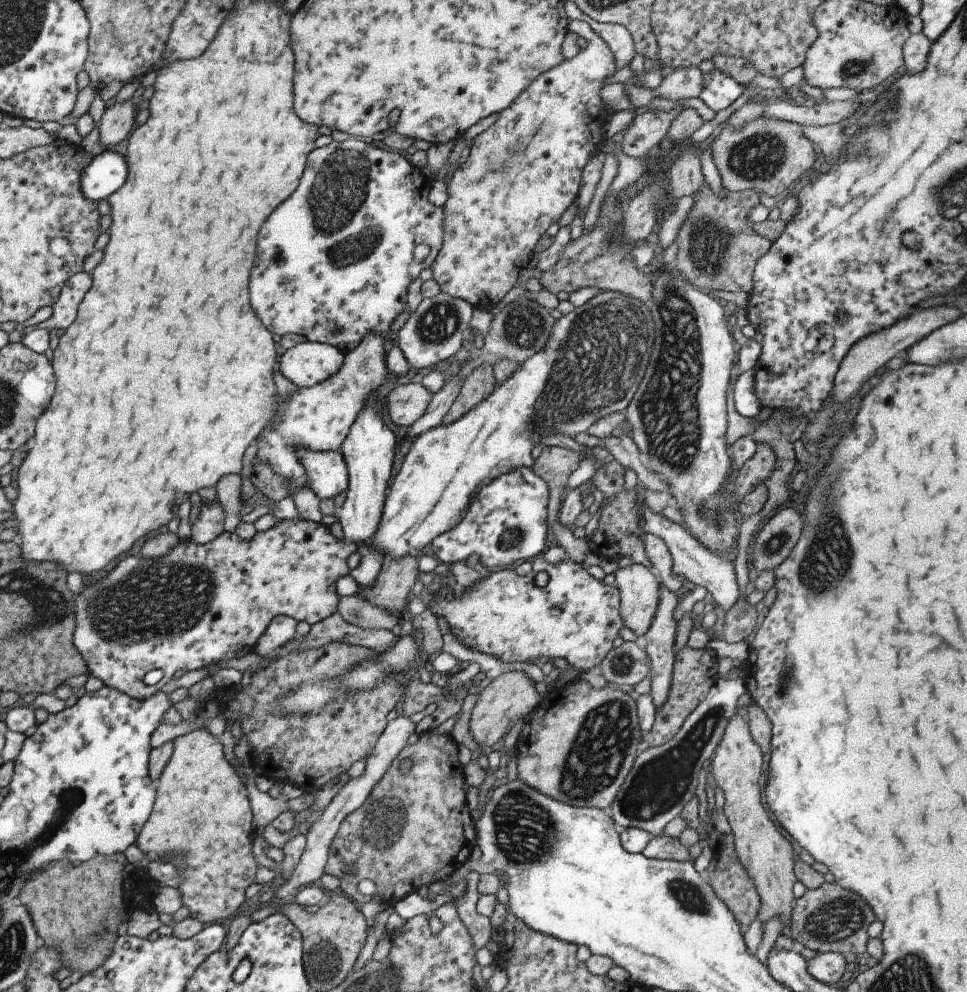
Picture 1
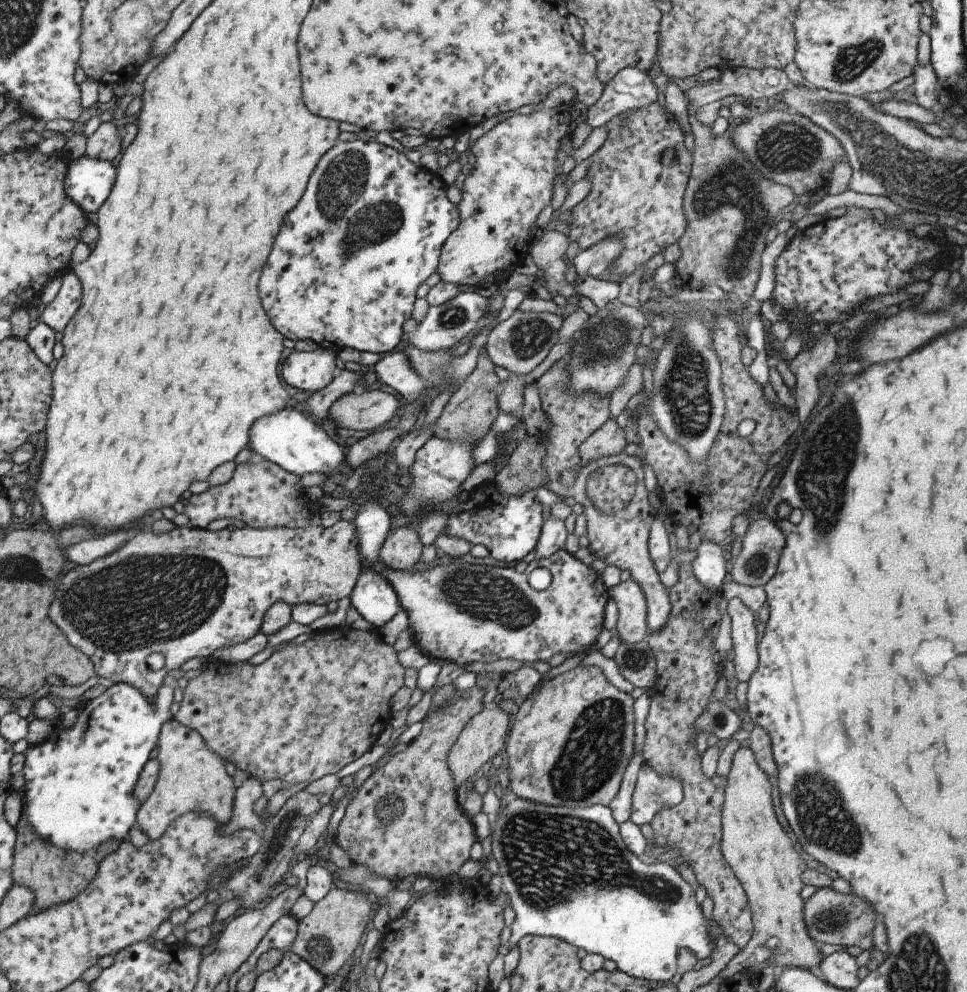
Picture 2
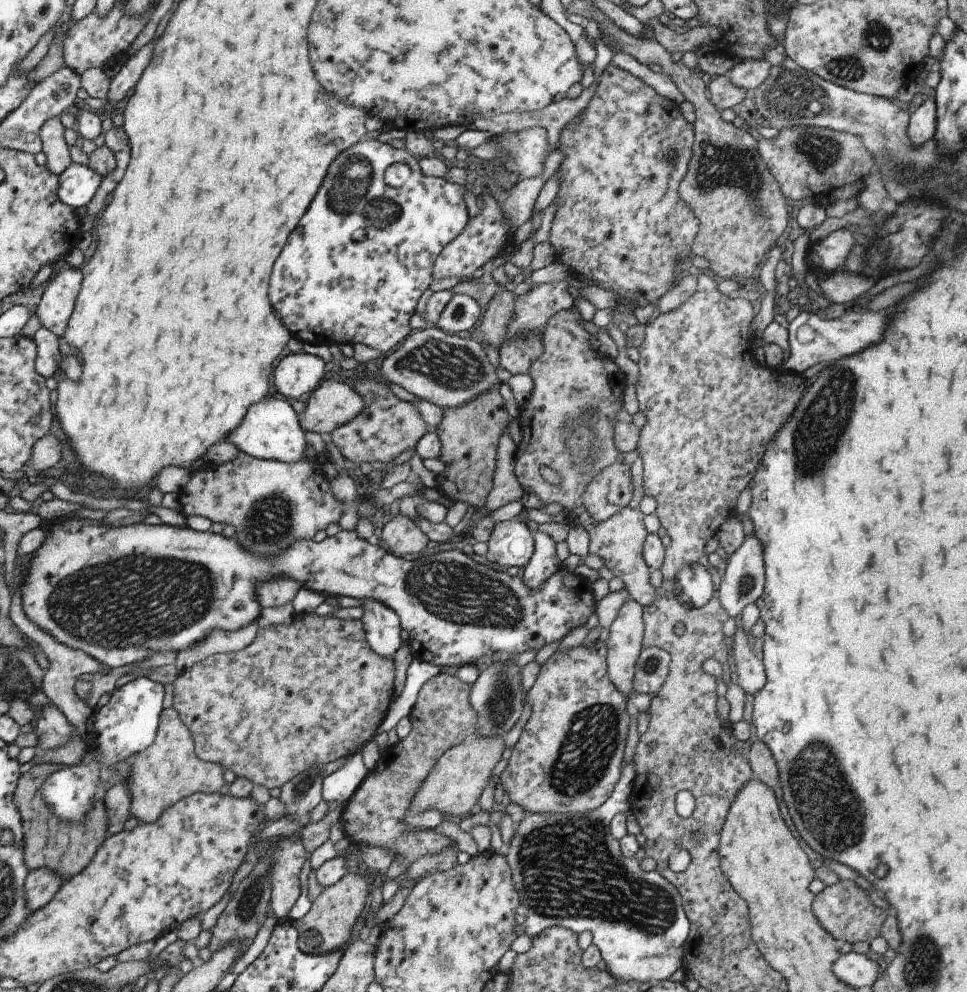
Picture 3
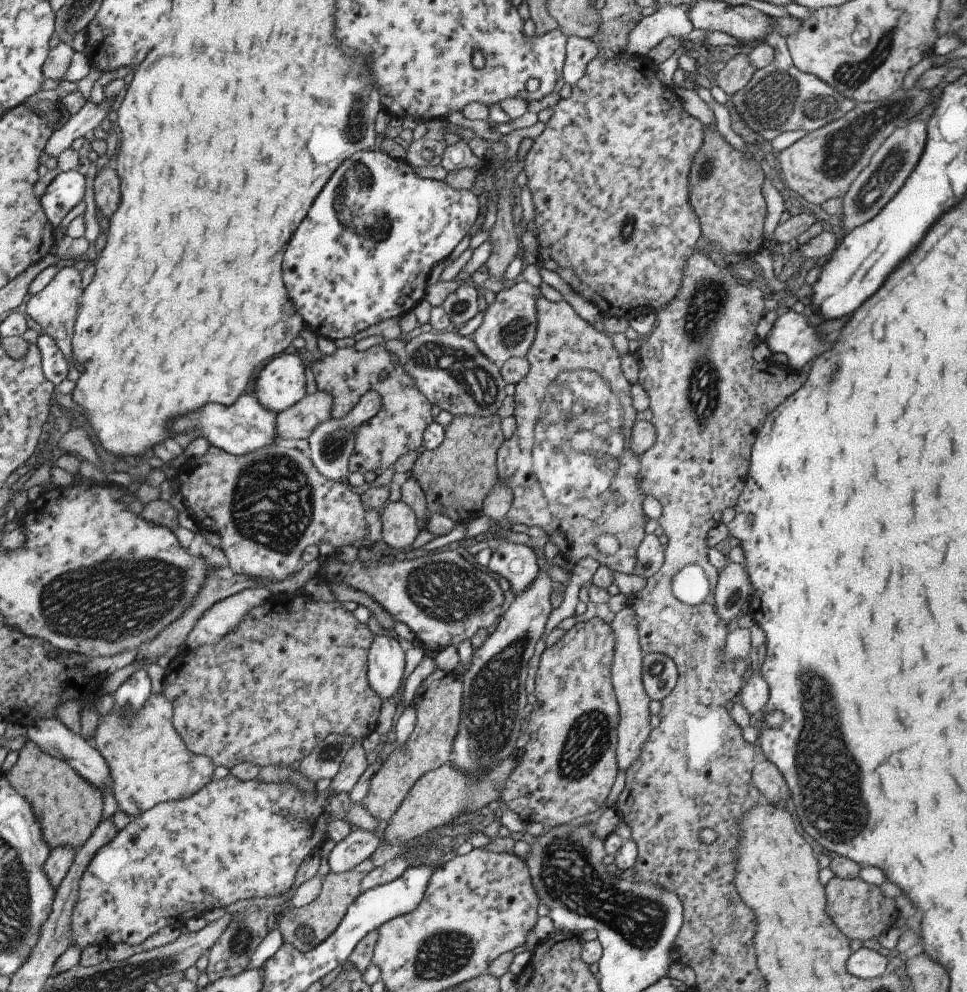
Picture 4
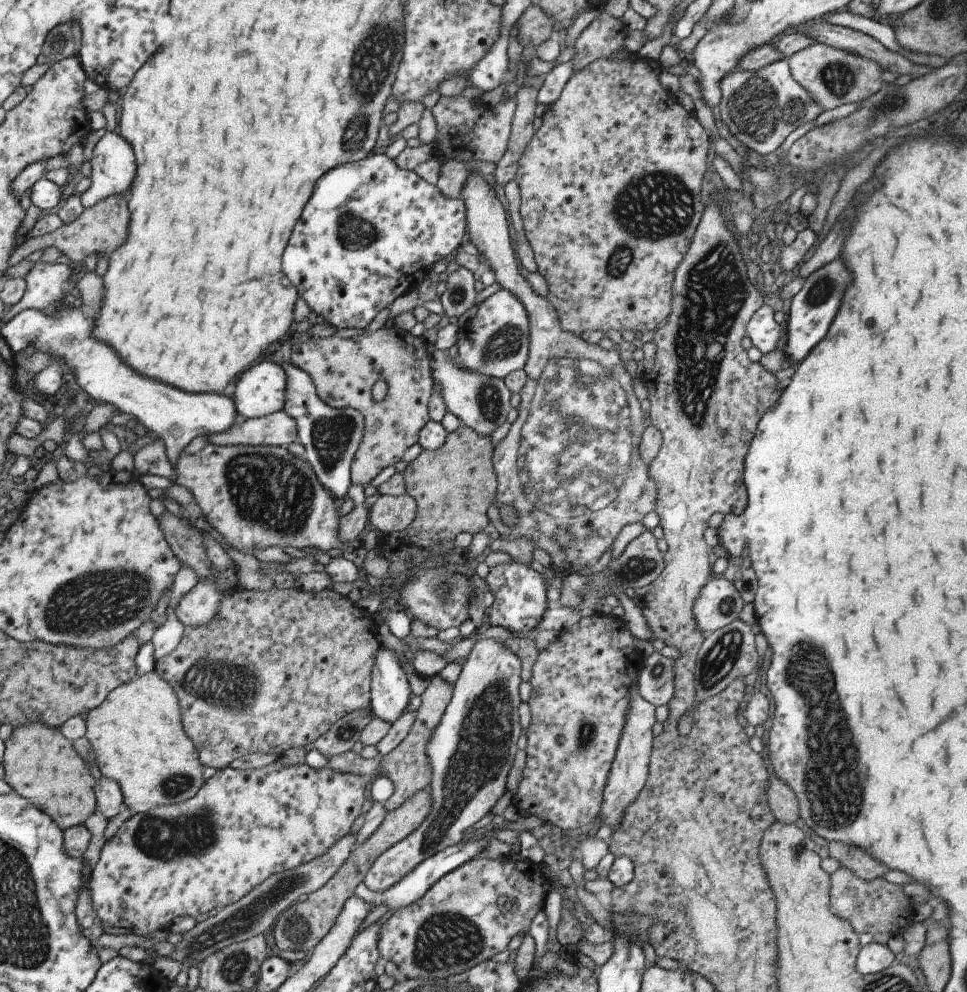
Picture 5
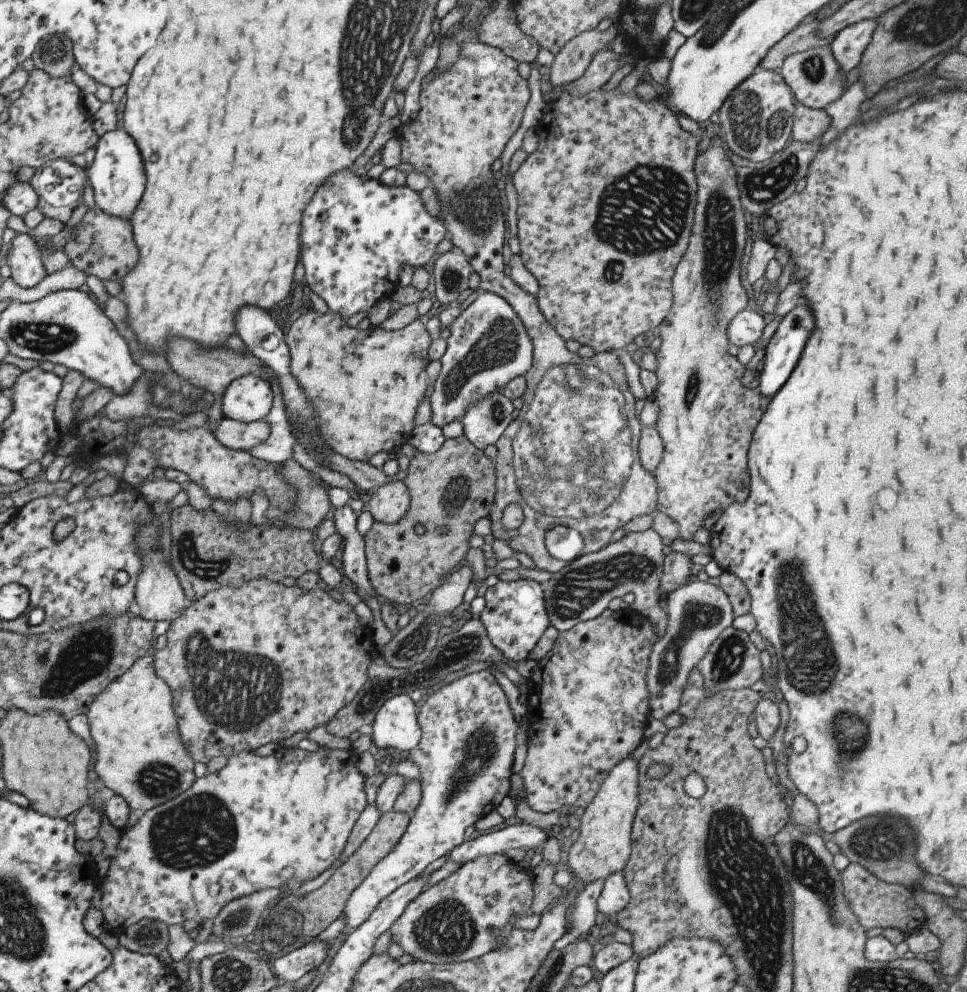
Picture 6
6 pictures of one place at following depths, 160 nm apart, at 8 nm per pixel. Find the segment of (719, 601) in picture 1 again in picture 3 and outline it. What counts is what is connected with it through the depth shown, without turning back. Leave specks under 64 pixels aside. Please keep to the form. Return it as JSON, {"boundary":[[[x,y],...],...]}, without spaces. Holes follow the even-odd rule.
{"boundary":[[[739,616],[734,619],[736,629],[731,635],[732,645],[729,649],[733,653],[731,658],[735,662],[737,674],[735,683],[744,694],[753,695],[759,692],[765,684],[764,667],[762,661],[753,652],[749,632],[741,628]]]}

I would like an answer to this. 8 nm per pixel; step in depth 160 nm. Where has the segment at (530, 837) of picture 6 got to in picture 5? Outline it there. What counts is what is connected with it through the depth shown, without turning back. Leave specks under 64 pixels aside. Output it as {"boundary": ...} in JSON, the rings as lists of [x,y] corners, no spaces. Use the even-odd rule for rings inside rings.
{"boundary":[[[491,837],[479,838],[479,840],[468,839],[463,844],[455,843],[448,846],[439,852],[436,852],[433,856],[426,858],[423,862],[420,862],[413,870],[410,870],[399,882],[396,882],[393,886],[390,886],[387,890],[381,893],[374,893],[370,891],[362,882],[359,883],[354,890],[355,896],[361,898],[362,901],[367,902],[370,906],[370,911],[377,905],[384,904],[387,906],[387,910],[397,910],[396,908],[404,907],[415,902],[425,891],[434,883],[437,882],[444,874],[451,872],[453,869],[460,867],[462,864],[469,862],[472,858],[478,857],[483,854],[485,850],[485,844]]]}

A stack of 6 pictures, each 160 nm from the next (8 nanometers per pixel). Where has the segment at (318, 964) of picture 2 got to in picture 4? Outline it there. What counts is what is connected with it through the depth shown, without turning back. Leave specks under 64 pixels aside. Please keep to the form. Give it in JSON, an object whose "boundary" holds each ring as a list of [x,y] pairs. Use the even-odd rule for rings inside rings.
{"boundary":[[[367,857],[366,860],[353,866],[351,870],[343,872],[343,874],[330,872],[322,882],[319,896],[311,904],[294,907],[293,910],[285,912],[285,915],[280,918],[281,920],[277,923],[277,927],[283,942],[291,944],[298,952],[306,952],[324,942],[325,938],[328,938],[337,929],[351,901],[355,900],[363,892],[361,880],[372,869],[371,860]]]}

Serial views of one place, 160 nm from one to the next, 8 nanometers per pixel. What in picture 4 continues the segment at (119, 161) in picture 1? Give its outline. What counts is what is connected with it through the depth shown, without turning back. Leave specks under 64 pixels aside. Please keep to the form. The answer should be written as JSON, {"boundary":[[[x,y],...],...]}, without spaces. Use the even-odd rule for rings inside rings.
{"boundary":[[[78,170],[59,171],[59,174],[49,182],[45,192],[39,198],[41,208],[45,212],[45,218],[49,220],[52,227],[53,243],[64,237],[57,226],[61,224],[63,216],[69,213],[73,206],[77,206],[83,200],[85,189],[85,176]]]}

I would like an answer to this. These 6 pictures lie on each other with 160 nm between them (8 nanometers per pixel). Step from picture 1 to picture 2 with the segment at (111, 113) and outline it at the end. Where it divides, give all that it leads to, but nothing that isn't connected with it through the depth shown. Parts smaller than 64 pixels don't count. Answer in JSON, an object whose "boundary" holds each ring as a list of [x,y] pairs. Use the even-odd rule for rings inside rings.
{"boundary":[[[109,122],[101,123],[97,129],[86,138],[84,155],[90,159],[114,162],[120,146],[119,128]]]}

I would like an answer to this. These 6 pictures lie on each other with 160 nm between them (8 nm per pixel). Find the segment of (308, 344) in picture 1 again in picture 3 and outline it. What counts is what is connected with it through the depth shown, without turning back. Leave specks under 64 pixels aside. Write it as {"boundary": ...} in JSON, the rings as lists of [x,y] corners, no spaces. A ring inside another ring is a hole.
{"boundary":[[[289,353],[273,368],[271,381],[281,396],[297,399],[317,388],[325,379],[327,368],[329,366],[319,356]]]}

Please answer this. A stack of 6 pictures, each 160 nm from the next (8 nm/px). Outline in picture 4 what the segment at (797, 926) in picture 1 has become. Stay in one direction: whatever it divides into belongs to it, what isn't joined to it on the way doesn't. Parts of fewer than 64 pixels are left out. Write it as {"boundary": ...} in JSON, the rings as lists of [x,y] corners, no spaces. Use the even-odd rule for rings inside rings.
{"boundary":[[[835,875],[824,886],[825,916],[849,941],[865,941],[878,937],[882,932],[891,929],[900,916],[894,906],[893,898],[885,898],[879,887],[866,884],[859,877],[846,879]]]}

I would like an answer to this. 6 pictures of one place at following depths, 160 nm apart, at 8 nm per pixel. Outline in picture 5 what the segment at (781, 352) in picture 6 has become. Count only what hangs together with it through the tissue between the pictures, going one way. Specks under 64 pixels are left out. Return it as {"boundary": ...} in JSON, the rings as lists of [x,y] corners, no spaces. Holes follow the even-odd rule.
{"boundary":[[[833,260],[807,276],[801,289],[791,297],[784,329],[786,338],[782,346],[786,358],[785,366],[793,368],[795,364],[801,362],[807,356],[807,352],[827,334],[825,330],[829,328],[829,322],[839,306],[841,292],[847,286],[847,282],[851,282],[849,272],[843,268],[843,264],[839,260]]]}

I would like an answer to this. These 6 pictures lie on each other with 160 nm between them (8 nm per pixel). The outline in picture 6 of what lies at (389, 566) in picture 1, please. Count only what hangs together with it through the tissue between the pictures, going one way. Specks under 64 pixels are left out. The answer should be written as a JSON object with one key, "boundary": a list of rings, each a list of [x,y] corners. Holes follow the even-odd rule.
{"boundary":[[[389,480],[369,496],[365,510],[371,514],[375,522],[397,524],[405,516],[409,500],[403,481]]]}

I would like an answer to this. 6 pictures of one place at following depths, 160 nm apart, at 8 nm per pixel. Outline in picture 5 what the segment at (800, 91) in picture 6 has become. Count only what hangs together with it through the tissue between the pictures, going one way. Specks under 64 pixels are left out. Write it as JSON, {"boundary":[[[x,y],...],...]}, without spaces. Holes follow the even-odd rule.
{"boundary":[[[815,42],[790,54],[785,61],[792,79],[806,91],[808,98],[818,107],[819,113],[840,104],[867,99],[875,94],[883,83],[879,77],[883,70],[878,64],[823,43]]]}

